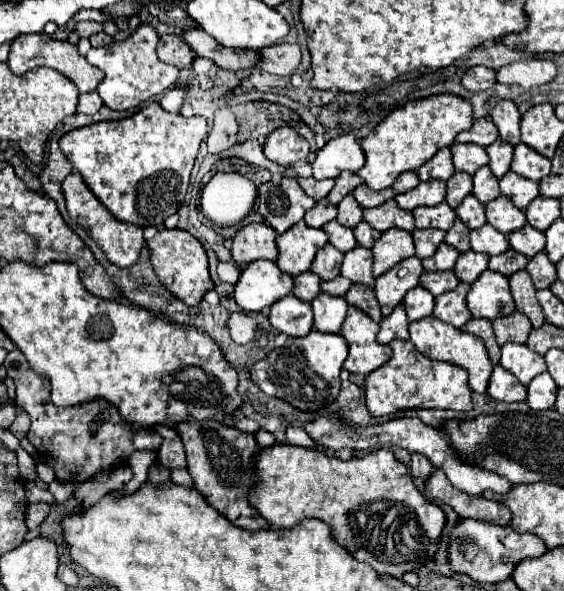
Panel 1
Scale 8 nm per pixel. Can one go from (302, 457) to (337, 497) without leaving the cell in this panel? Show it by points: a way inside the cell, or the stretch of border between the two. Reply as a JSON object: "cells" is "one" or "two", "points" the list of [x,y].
{"cells":"one","points":[[341,490]]}

